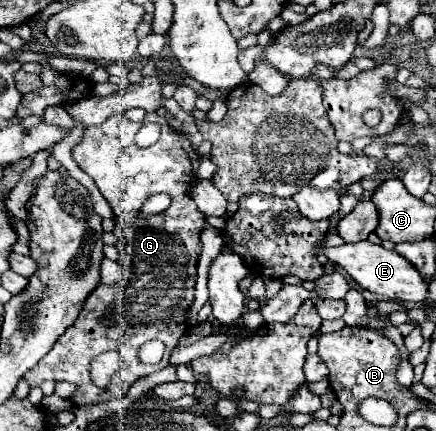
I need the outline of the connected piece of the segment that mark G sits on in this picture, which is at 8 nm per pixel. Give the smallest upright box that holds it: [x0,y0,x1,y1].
[24,111,206,405]

